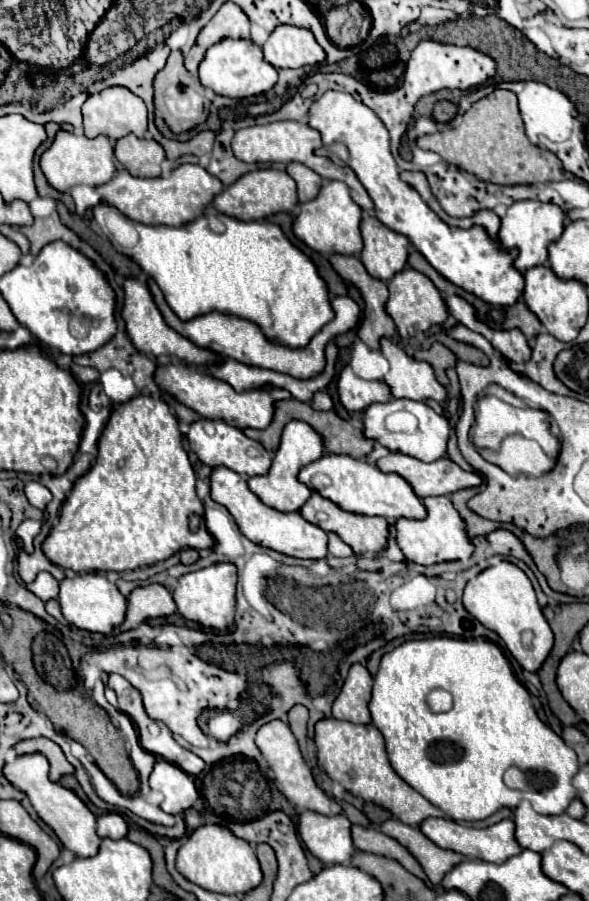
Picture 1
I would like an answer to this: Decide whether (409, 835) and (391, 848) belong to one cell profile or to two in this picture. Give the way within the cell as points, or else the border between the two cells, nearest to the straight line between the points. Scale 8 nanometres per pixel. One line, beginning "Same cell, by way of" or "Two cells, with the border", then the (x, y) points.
Two cells, with the border (379, 828), (383, 834), (394, 838), (401, 846), (404, 846), (406, 851), (409, 851), (411, 856), (417, 859), (421, 868)

